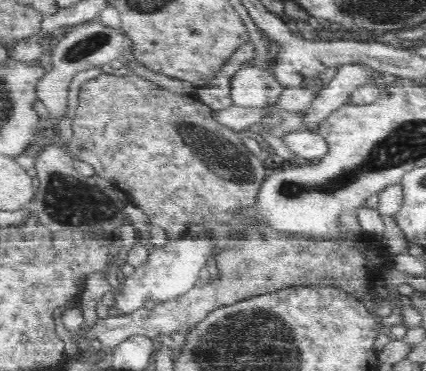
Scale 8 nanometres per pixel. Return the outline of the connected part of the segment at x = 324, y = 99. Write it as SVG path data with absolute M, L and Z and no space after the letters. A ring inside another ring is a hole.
M361 65L340 67L330 83L323 86L312 98L312 102L302 111L301 126L303 126L303 130L317 132L328 116L346 103L350 92L365 82L368 76L374 75L373 71L365 71Z

